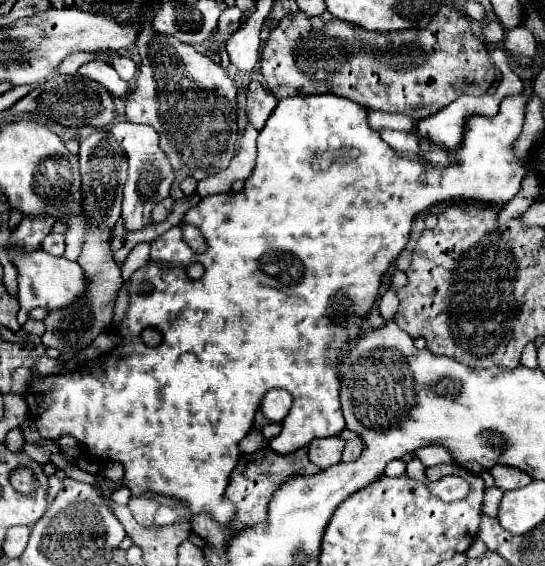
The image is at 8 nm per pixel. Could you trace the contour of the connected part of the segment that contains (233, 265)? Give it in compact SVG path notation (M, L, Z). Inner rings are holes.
M320 94L320 96L294 96L294 98L280 100L276 110L272 112L272 116L268 118L266 126L262 128L262 132L258 136L256 170L254 170L252 178L246 180L244 190L242 192L226 192L226 194L206 196L194 208L190 208L184 214L182 224L192 224L192 226L196 226L202 232L202 236L204 236L204 240L208 244L204 254L196 254L184 242L180 226L170 228L166 234L160 234L150 244L152 246L152 260L170 260L174 266L162 270L156 264L148 264L146 268L140 268L140 270L136 270L130 276L130 282L128 282L128 286L132 290L132 294L128 294L130 306L128 306L126 316L122 318L122 322L116 328L116 332L124 338L124 342L118 344L116 348L112 348L108 354L100 356L100 360L102 360L102 374L100 376L92 376L92 372L88 368L78 366L70 374L32 378L32 382L30 382L28 390L26 390L24 400L26 400L28 412L34 418L38 434L44 440L58 440L64 434L74 436L92 458L120 462L124 466L124 472L126 472L124 486L132 494L142 494L142 492L150 490L150 492L156 492L156 494L172 496L172 498L184 502L192 516L208 514L220 526L228 526L236 518L236 506L232 502L224 500L224 490L228 486L230 472L234 470L234 466L238 462L238 456L240 456L238 442L252 428L252 424L254 424L252 418L254 418L254 414L256 414L264 394L270 388L284 388L294 398L294 406L292 406L290 414L284 418L282 434L268 442L269 448L276 450L278 454L292 454L294 450L298 450L302 446L308 446L314 438L338 436L344 430L344 416L342 416L340 402L338 402L340 380L338 380L338 358L336 358L336 354L340 352L340 346L344 342L356 340L360 336L364 318L366 318L368 310L376 302L378 288L380 288L380 278L388 270L392 260L404 250L404 246L408 242L408 236L410 236L410 228L412 228L414 216L426 212L432 204L444 202L444 200L458 200L460 198L460 200L484 200L484 202L490 202L490 204L506 204L506 202L510 202L520 192L526 166L516 160L512 144L516 142L516 138L522 132L526 102L528 102L526 96L512 96L512 98L506 98L500 104L500 112L494 118L472 116L466 122L466 134L464 134L462 146L458 150L454 150L454 158L460 164L452 166L452 168L436 168L436 166L430 166L426 160L410 160L410 158L398 156L380 138L380 134L370 128L370 124L368 124L368 110L364 106L348 100L348 98L334 96L334 94ZM192 262L200 262L204 266L204 276L198 278L198 280L188 278L188 274L184 270L184 266L188 266ZM142 282L150 282L154 286L154 292L150 292L148 296L142 296L140 294L140 284ZM144 328L154 328L154 330L158 330L162 334L164 340L162 340L162 344L158 348L148 348L144 342L140 342L140 332ZM330 346L332 346L332 356L334 356L332 362L328 360Z

